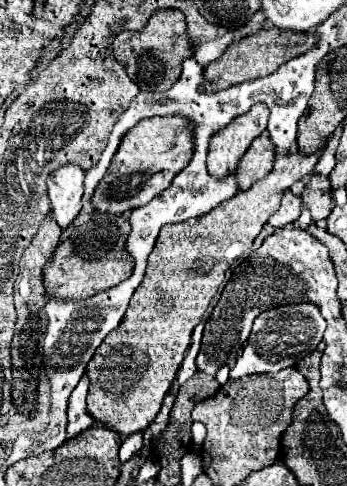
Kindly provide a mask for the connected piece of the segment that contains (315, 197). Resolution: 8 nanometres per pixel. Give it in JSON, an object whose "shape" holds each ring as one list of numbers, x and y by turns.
{"shape":[[313,174,301,194,301,200,309,208,313,220,325,220,327,214,331,214,331,192,327,176]]}

